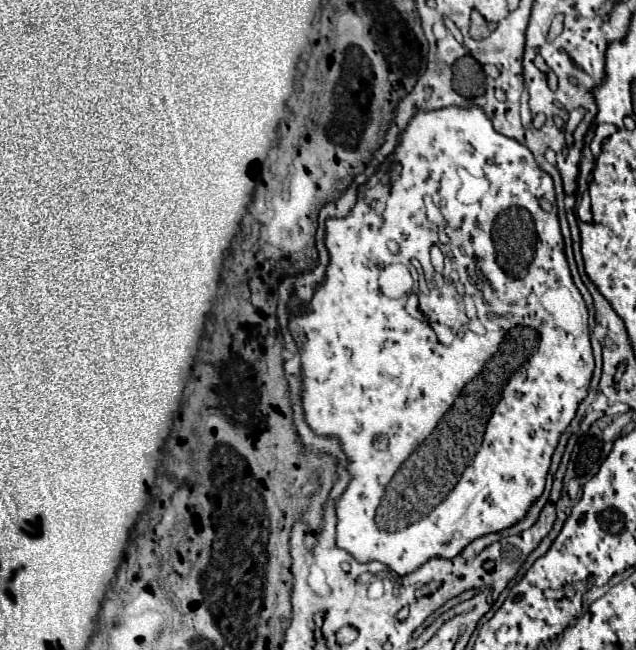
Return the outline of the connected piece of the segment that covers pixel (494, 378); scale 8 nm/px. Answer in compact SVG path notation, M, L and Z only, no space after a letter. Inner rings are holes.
M445 107L445 109L437 109L437 111L429 111L429 113L427 113L427 111L417 111L417 113L413 115L413 119L411 119L407 131L403 133L403 143L399 145L399 151L395 151L395 155L391 155L391 171L389 171L389 173L391 173L391 193L389 193L389 197L387 197L387 203L385 203L385 209L383 209L381 215L379 215L379 213L377 213L377 211L375 211L367 201L359 199L357 205L353 207L353 211L351 211L347 217L343 217L343 219L329 219L329 221L327 221L327 247L329 247L329 253L331 253L331 263L329 263L329 267L327 267L327 285L321 285L321 287L315 291L315 295L313 295L313 299L311 299L311 311L307 311L307 315L294 315L291 317L289 320L289 330L297 343L301 356L301 363L303 363L303 409L305 409L305 419L307 419L307 423L311 425L311 429L313 429L315 433L319 433L319 435L337 435L337 437L341 439L341 443L343 443L343 449L345 449L347 457L349 457L349 471L351 471L353 479L351 479L349 487L347 487L347 491L343 493L343 499L339 499L339 503L337 503L337 511L339 511L339 523L337 523L337 545L339 545L341 549L349 551L349 553L351 553L357 561L361 561L361 563L369 563L369 561L375 561L375 559L377 559L377 561L385 563L393 573L397 573L397 575L405 575L405 573L415 571L417 567L421 567L421 565L423 565L425 561L429 561L431 557L447 557L447 559L453 559L453 557L455 557L457 553L461 553L463 547L469 545L473 539L483 537L483 535L493 533L493 531L507 529L507 527L515 525L519 519L525 517L525 513L529 511L529 507L531 507L531 505L535 503L535 499L543 493L543 487L545 487L545 475L547 475L547 471L549 471L551 455L553 455L553 451L555 451L555 447L557 447L557 441L559 441L561 433L565 431L565 427L567 427L567 425L571 423L571 419L575 417L575 411L577 411L577 405L581 403L581 399L585 399L585 395L587 395L589 381L591 381L591 375L593 375L593 353L591 353L588 310L587 307L585 307L585 301L583 301L579 289L575 287L575 283L573 283L573 279L571 279L569 265L567 265L565 251L563 251L563 237L561 237L559 219L557 219L557 203L555 203L555 187L553 187L553 179L551 179L551 175L547 175L545 171L541 171L541 167L537 165L537 161L533 159L531 151L529 151L525 145L517 143L515 139L507 139L505 135L499 135L499 133L493 129L493 125L491 125L491 121L487 119L487 115L483 115L483 111L479 111L479 107L469 107L467 111L463 111L461 107ZM425 195L431 195L431 197L433 197L433 203L441 209L441 213L443 213L443 217L445 217L445 221L447 221L445 231L447 231L447 235L450 237L448 246L452 252L452 260L454 261L452 262L452 270L457 271L459 280L465 287L465 294L475 299L477 319L483 323L483 327L485 327L485 335L477 335L477 333L465 329L465 323L469 322L469 318L465 312L463 299L458 295L454 284L445 279L442 274L436 273L431 264L430 249L434 244L438 243L439 236L437 231L439 231L439 228L434 223L427 221L427 217L425 217L425 203L423 203L423 197L425 197ZM545 203L551 203L551 209L549 209L549 211L545 211L545 209L541 207L541 205L545 205ZM389 239L393 239L393 241L399 243L401 251L399 251L397 255L393 255L391 251L387 251L387 241L389 241ZM413 259L419 261L425 280L433 280L433 284L431 281L428 282L428 286L433 287L433 289L429 289L429 297L423 295L423 293L419 291L419 274L417 269L411 264L413 263ZM391 263L402 263L408 267L414 280L413 288L415 289L413 289L413 291L419 295L419 309L423 311L423 315L425 315L429 321L439 321L439 323L445 323L445 325L449 325L449 327L453 329L455 339L453 339L453 343L451 343L449 347L439 343L439 339L437 339L435 331L431 329L429 321L419 321L419 319L411 317L411 315L405 311L405 301L407 301L405 297L403 297L403 299L389 299L389 297L385 297L385 295L381 293L379 283L377 283L377 279L379 279L379 271L383 269L383 265L391 265ZM543 293L549 293L551 297L557 297L557 303L561 305L561 307L559 307L559 313L551 313L545 305L541 305L541 297L543 297ZM481 417L489 417L487 427L485 427L483 441L481 441Z

